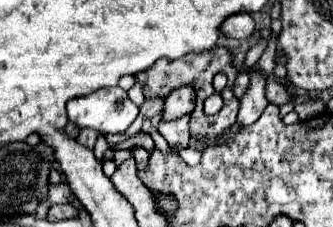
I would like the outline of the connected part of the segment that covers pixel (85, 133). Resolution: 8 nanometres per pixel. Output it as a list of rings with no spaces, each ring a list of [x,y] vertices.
[[[82,128],[80,130],[80,134],[78,134],[78,138],[76,138],[76,142],[78,144],[82,144],[82,146],[86,146],[86,148],[94,148],[94,144],[96,144],[96,138],[98,138],[100,134],[98,134],[98,130],[90,130],[90,128]]]

